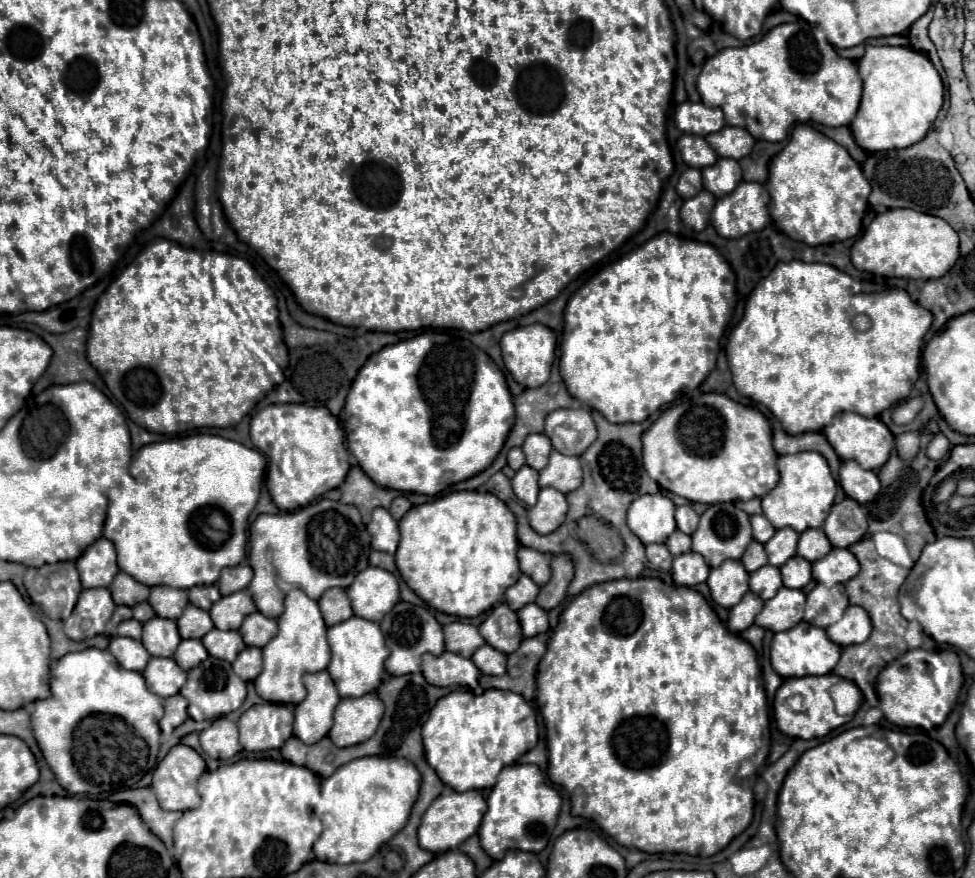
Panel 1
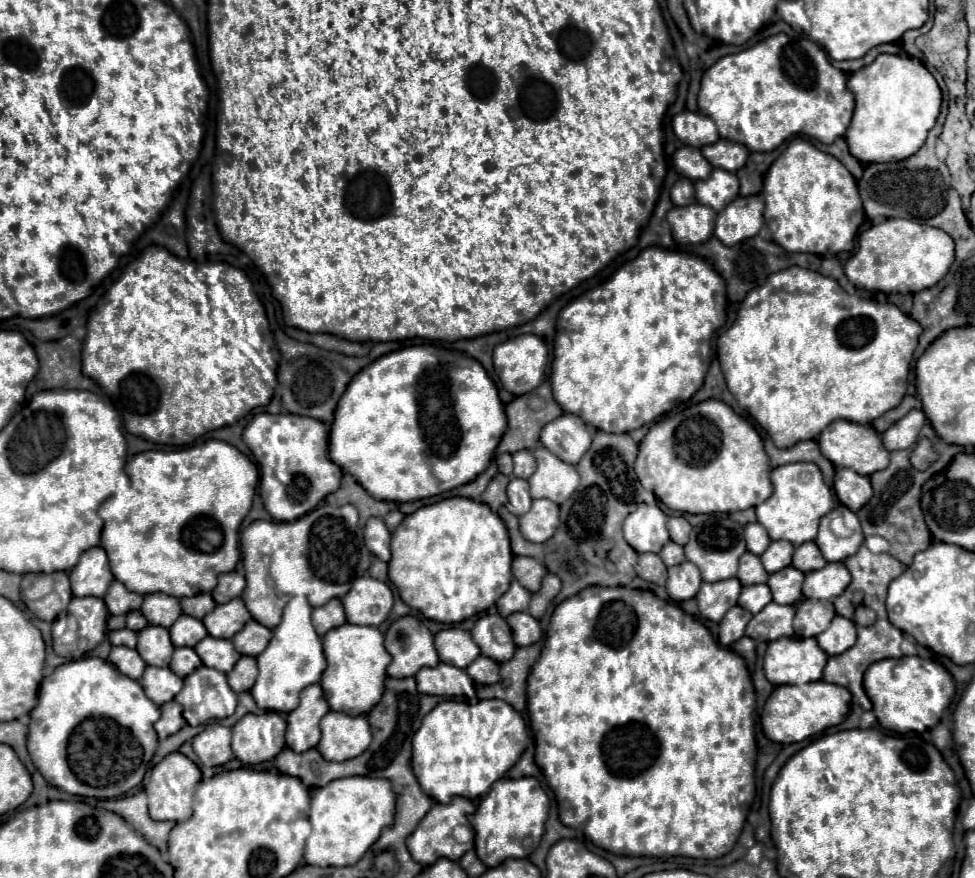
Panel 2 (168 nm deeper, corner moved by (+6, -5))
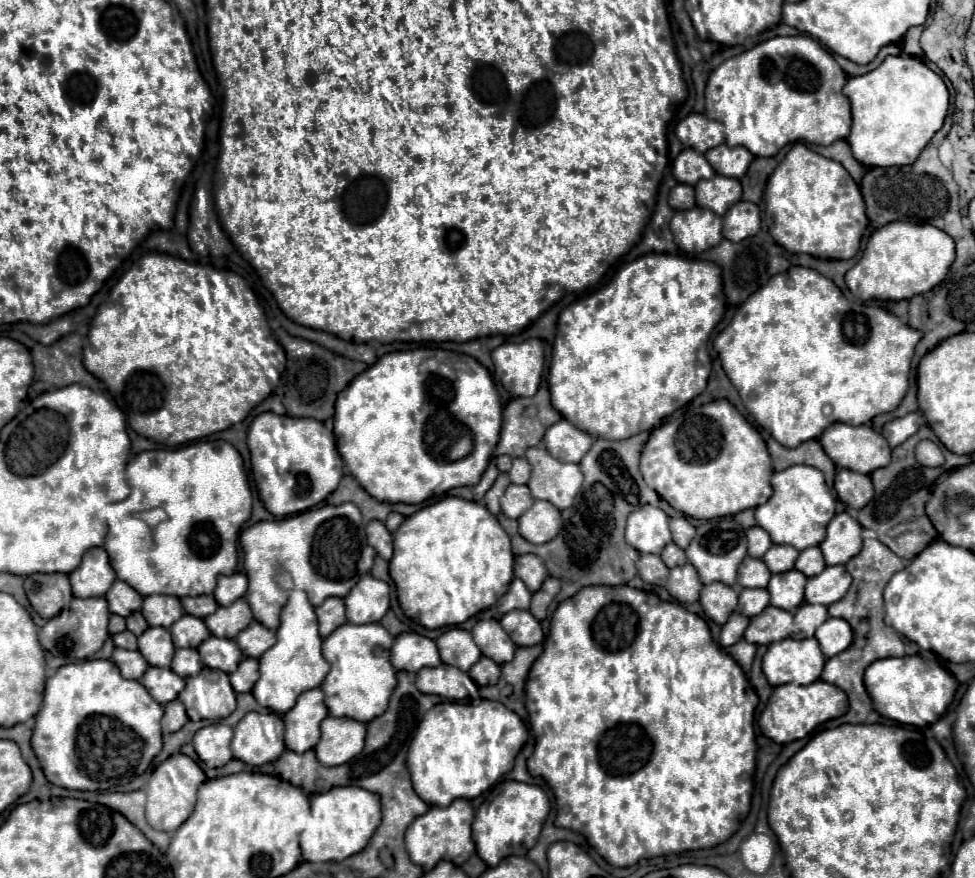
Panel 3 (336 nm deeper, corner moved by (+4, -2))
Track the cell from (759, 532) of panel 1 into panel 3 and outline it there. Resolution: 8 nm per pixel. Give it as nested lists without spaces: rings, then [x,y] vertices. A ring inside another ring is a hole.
[[[753,526],[747,530],[747,540],[749,540],[749,556],[763,558],[767,548],[771,548],[771,538],[761,526]]]

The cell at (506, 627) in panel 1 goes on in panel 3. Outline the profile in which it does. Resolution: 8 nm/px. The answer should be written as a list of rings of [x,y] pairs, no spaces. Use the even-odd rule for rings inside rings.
[[[479,620],[473,630],[473,640],[479,644],[479,650],[483,656],[495,660],[497,664],[505,664],[513,660],[515,656],[515,644],[507,636],[507,632],[501,628],[497,620]]]

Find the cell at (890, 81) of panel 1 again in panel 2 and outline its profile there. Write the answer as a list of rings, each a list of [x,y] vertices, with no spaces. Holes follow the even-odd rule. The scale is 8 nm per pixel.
[[[877,55],[871,65],[849,75],[847,87],[855,93],[855,113],[845,135],[853,157],[861,163],[901,161],[921,149],[937,121],[941,89],[919,59]]]

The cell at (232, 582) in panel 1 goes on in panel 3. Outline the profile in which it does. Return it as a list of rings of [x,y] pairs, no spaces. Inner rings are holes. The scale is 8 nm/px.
[[[231,574],[231,576],[219,576],[217,588],[215,588],[215,600],[219,606],[233,604],[235,600],[243,598],[247,592],[247,576],[245,574]]]

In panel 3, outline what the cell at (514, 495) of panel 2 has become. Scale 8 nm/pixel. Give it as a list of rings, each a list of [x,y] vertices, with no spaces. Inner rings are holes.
[[[509,484],[507,492],[501,498],[501,512],[507,518],[519,518],[527,508],[531,508],[531,504],[533,504],[533,498],[527,486]]]

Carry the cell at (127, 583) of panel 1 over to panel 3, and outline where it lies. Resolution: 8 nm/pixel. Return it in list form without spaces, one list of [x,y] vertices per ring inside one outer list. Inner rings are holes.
[[[115,580],[105,598],[109,602],[109,612],[119,616],[129,616],[131,612],[141,610],[143,604],[143,596],[139,596],[139,592],[135,592],[129,584],[123,584],[121,580]]]

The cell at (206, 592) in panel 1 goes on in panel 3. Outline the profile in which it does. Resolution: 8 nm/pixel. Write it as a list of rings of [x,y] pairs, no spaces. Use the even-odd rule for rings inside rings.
[[[195,596],[195,598],[181,598],[181,604],[183,604],[183,610],[191,616],[199,616],[199,618],[205,618],[209,616],[211,612],[217,610],[217,602],[213,596]]]

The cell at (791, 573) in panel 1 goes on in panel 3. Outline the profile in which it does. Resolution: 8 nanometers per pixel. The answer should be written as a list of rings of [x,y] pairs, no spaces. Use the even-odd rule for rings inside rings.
[[[799,570],[773,574],[767,586],[771,596],[771,606],[793,612],[799,604],[803,604],[805,582],[807,582],[807,576],[803,576]]]

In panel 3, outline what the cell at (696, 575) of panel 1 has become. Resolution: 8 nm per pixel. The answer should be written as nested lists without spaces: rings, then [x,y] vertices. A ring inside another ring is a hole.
[[[685,564],[685,566],[679,566],[679,568],[673,568],[669,572],[669,578],[667,578],[667,592],[687,604],[687,602],[697,602],[699,600],[699,592],[703,588],[695,568],[691,564]]]

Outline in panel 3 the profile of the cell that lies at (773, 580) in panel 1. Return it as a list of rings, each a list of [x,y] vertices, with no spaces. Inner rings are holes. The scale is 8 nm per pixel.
[[[743,588],[739,592],[739,604],[735,612],[743,612],[743,616],[753,618],[767,606],[769,606],[769,592],[765,588]]]

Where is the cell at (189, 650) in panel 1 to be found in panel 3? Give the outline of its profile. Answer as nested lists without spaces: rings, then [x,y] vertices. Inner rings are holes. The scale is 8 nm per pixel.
[[[181,648],[175,652],[173,656],[173,662],[171,662],[171,670],[183,678],[189,678],[189,676],[197,676],[201,672],[203,664],[201,664],[201,658],[199,658],[199,652],[193,650],[193,648]]]

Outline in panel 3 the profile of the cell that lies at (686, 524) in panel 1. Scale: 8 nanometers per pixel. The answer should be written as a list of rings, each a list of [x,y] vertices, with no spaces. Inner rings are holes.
[[[685,516],[671,518],[669,528],[673,534],[673,542],[679,544],[679,548],[687,548],[687,544],[691,542],[691,536],[695,536],[695,526]]]

